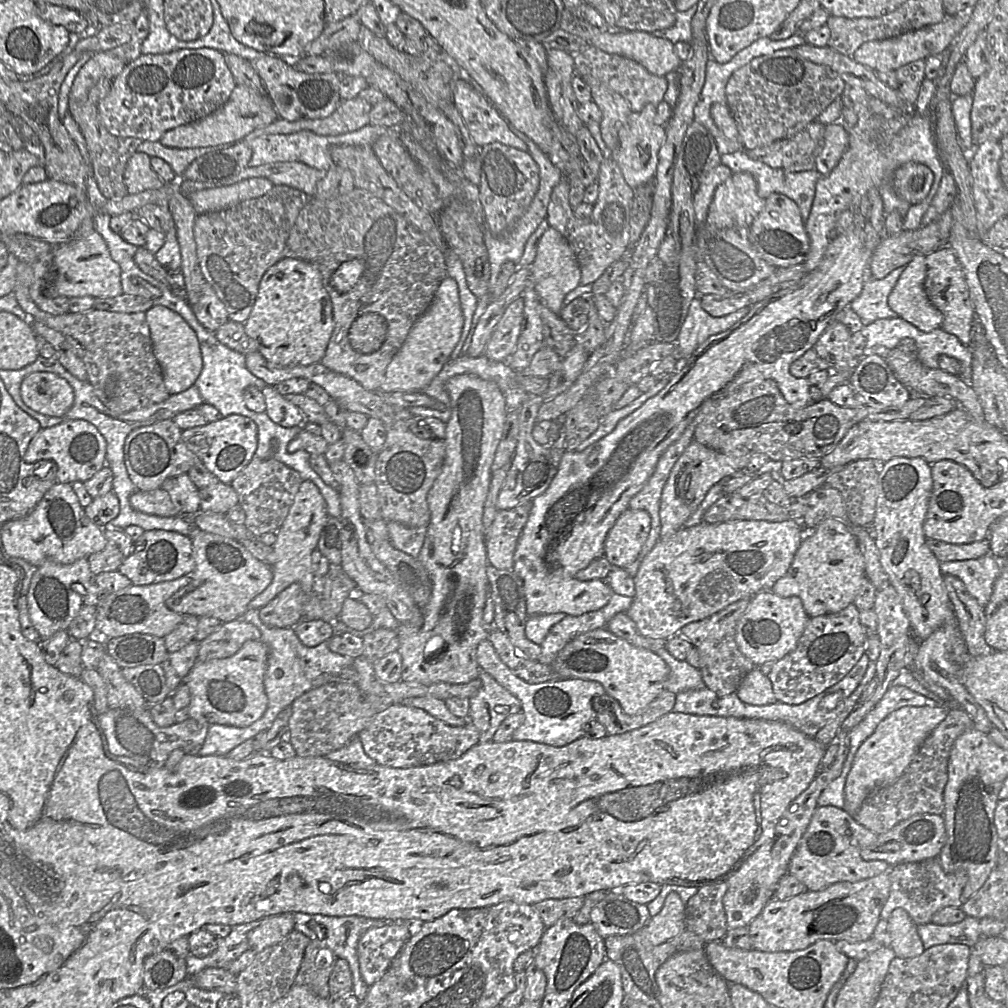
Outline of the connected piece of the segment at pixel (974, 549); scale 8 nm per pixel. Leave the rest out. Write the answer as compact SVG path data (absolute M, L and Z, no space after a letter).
M989 537L971 544L951 544L934 539L927 539L926 543L941 563L979 559L990 554Z

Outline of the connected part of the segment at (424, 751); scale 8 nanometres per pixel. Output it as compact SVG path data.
M403 703L391 705L376 714L357 737L371 759L393 768L427 766L457 759L479 743L479 731L472 723L450 726L422 709Z

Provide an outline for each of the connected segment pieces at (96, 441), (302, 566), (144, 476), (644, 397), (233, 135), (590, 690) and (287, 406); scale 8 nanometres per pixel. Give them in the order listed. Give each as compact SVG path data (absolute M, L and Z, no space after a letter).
M65 420L58 425L41 428L30 441L24 460L27 463L54 462L57 483L85 482L106 466L106 440L93 424L85 420Z
M303 480L286 519L277 530L277 539L272 545L274 553L273 580L263 592L251 600L248 609L260 610L288 586L299 583L304 591L302 620L321 619L329 623L338 620L337 616L335 619L327 621L321 598L321 580L314 575L311 560L311 554L317 547L328 516L325 500L318 487L309 480Z
M172 419L159 421L136 428L125 439L124 464L128 476L138 490L151 491L162 486L164 481L187 473L199 460L181 439L182 429Z
M660 380L657 384L652 387L649 391L643 392L638 398L636 398L633 402L628 404L627 406L620 409L612 409L610 410L601 420L598 428L584 441L575 446L572 449L568 449L567 451L577 450L583 451L591 444L600 440L604 436L611 433L617 424L625 417L630 415L632 412L641 407L649 398L655 396L660 390L662 390L668 380Z
M237 85L229 99L211 114L199 120L168 130L159 142L170 148L199 148L231 144L245 137L257 128L267 126L277 120L278 114L265 92Z
M484 640L476 648L476 659L480 669L517 697L525 719L513 733L514 740L529 740L538 743L565 746L584 737L583 726L596 720L597 712L593 699L606 693L596 681L578 678L557 678L543 683L531 684L516 676L499 658L492 644Z
M268 385L262 389L265 397L265 413L276 424L291 428L302 425L306 421L305 415L301 410L279 393L274 386Z

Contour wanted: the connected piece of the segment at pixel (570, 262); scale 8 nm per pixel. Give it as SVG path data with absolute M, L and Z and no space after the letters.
M549 227L537 243L537 253L530 265L532 287L540 301L559 315L566 295L581 282L581 269L569 242L553 227Z

